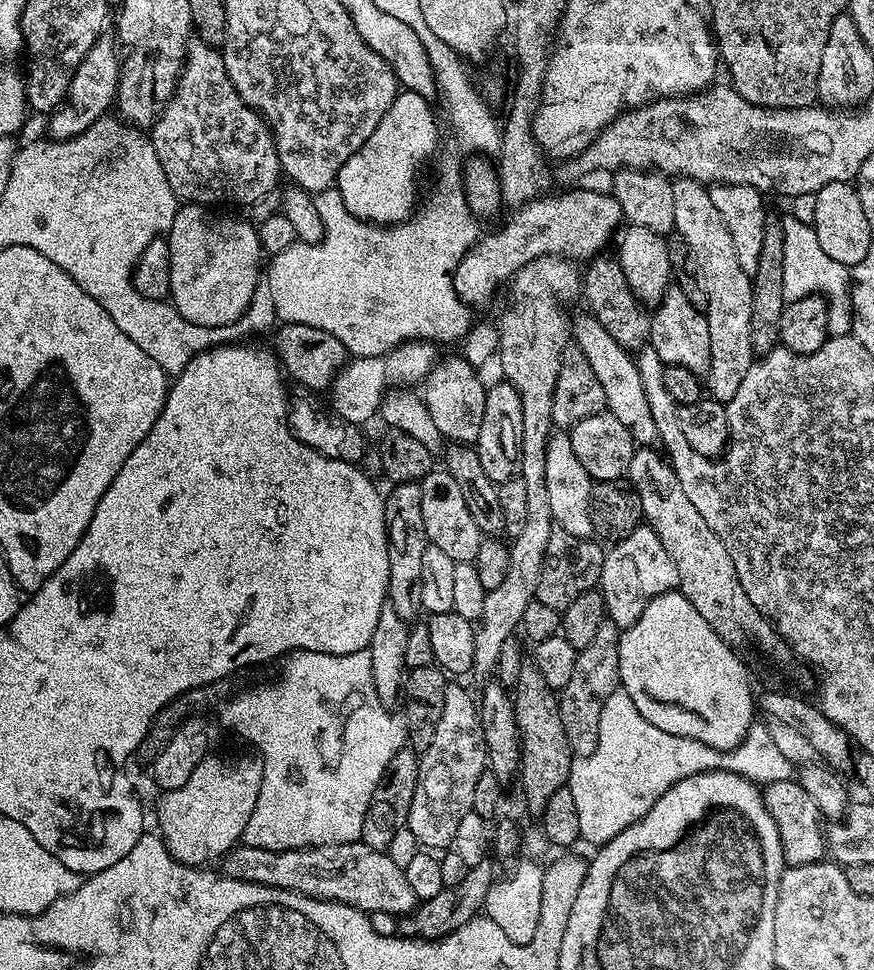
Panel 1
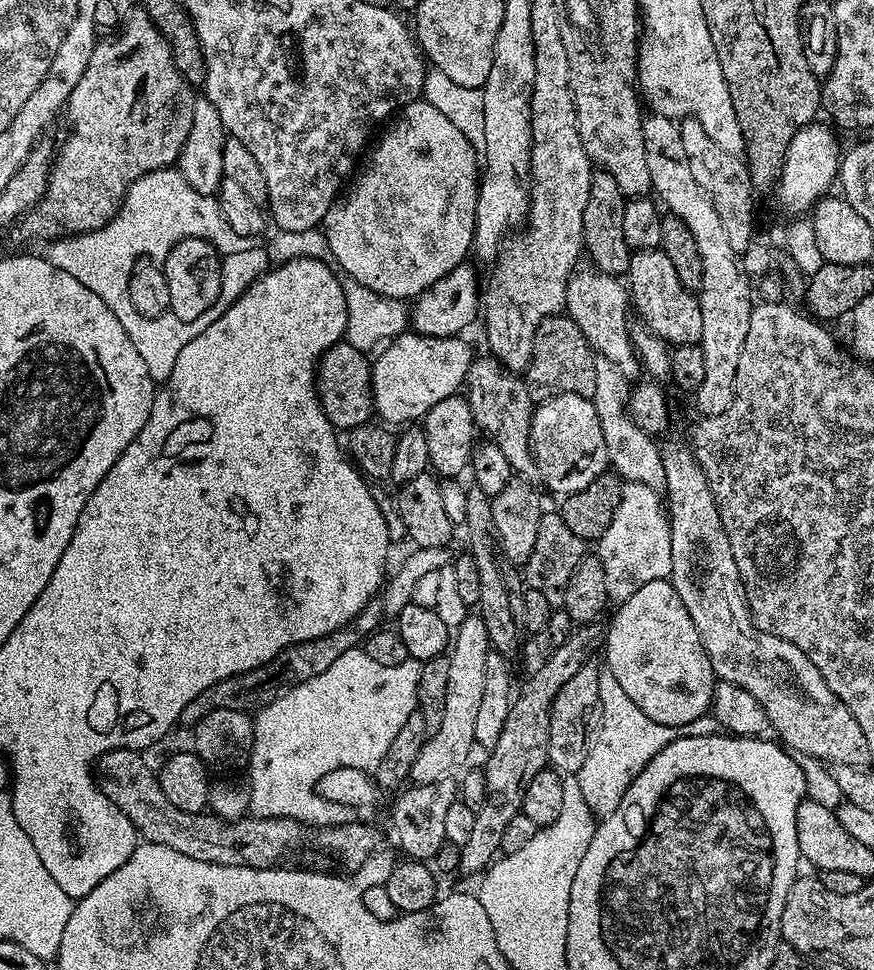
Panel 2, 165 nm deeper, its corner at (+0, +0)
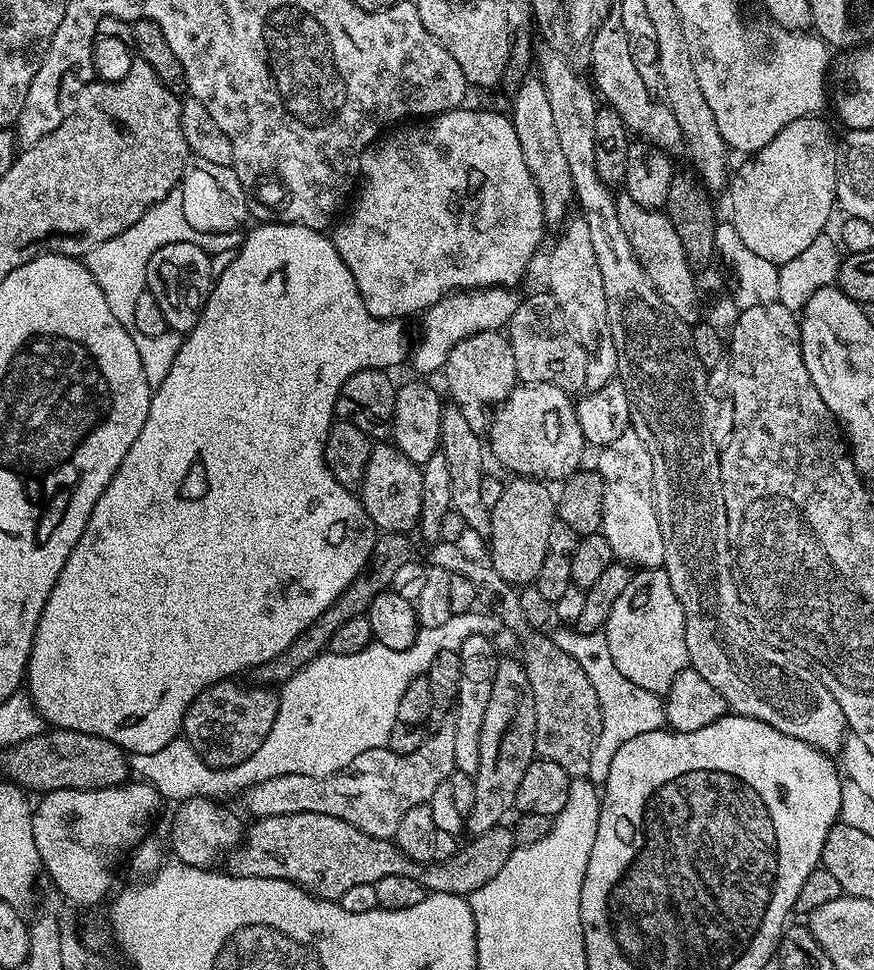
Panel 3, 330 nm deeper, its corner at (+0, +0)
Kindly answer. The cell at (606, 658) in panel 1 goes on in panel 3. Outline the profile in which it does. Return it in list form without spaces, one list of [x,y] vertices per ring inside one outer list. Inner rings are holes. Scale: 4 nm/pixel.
[[[444,539],[431,545],[428,552],[429,561],[427,560],[427,563],[431,567],[444,569],[451,574],[461,573],[466,578],[470,578],[481,601],[496,600],[494,615],[503,624],[510,626],[510,630],[514,630],[514,634],[522,642],[522,653],[524,652],[522,663],[529,676],[530,688],[534,694],[534,714],[537,718],[535,755],[541,760],[549,760],[557,766],[562,766],[562,770],[566,770],[566,774],[570,778],[587,777],[590,770],[590,750],[593,749],[595,739],[598,738],[598,734],[602,730],[602,714],[600,713],[598,694],[594,694],[594,686],[590,686],[590,678],[586,678],[586,670],[582,670],[582,666],[578,662],[574,662],[574,658],[570,658],[570,654],[566,654],[559,648],[552,641],[551,635],[540,630],[529,629],[522,618],[522,602],[519,591],[510,582],[506,582],[506,578],[502,578],[502,574],[498,574],[498,570],[494,570],[491,563],[467,558],[462,550],[458,549],[455,542],[448,542]]]

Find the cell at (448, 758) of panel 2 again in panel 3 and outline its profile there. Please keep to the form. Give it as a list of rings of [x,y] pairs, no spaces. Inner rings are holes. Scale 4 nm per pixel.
[[[450,722],[433,731],[427,740],[410,754],[398,754],[385,746],[358,754],[350,766],[330,776],[282,774],[266,782],[258,782],[243,793],[244,808],[252,818],[282,814],[330,814],[342,818],[350,826],[379,840],[392,840],[406,810],[427,804],[434,790],[442,786],[456,771],[454,762],[454,726]]]

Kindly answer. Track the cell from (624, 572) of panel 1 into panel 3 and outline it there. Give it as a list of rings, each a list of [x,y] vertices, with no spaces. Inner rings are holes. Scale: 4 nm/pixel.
[[[625,430],[618,438],[603,445],[599,452],[600,457],[594,468],[604,483],[602,535],[606,542],[610,542],[613,557],[640,570],[661,567],[664,562],[664,543],[652,493],[654,466],[650,466],[650,450],[646,450],[636,432]]]

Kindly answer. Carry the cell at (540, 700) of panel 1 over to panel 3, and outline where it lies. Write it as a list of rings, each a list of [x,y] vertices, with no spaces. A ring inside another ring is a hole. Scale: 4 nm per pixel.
[[[445,405],[440,431],[440,451],[446,458],[450,472],[452,509],[461,516],[465,527],[485,536],[490,530],[491,509],[482,503],[480,484],[484,475],[484,442],[481,435],[472,430],[465,415],[456,405]]]

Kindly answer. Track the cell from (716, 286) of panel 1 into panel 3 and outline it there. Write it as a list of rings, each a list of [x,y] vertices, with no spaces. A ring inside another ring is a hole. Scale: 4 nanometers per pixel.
[[[613,10],[608,13],[599,30],[594,34],[592,47],[590,49],[590,75],[595,89],[601,97],[604,96],[607,103],[624,119],[624,125],[628,127],[629,133],[638,135],[647,143],[654,144],[658,148],[673,150],[680,148],[682,137],[680,127],[674,118],[672,110],[665,104],[657,102],[652,93],[649,92],[644,81],[642,68],[636,65],[632,57],[632,44],[628,41],[628,32],[624,29],[624,20]]]

